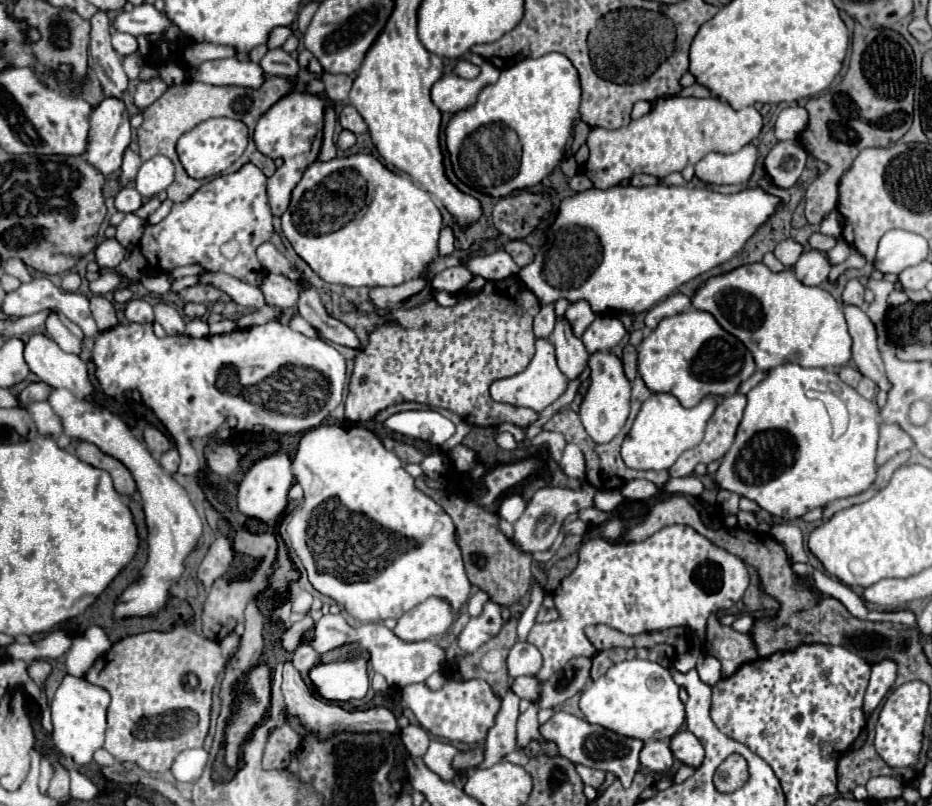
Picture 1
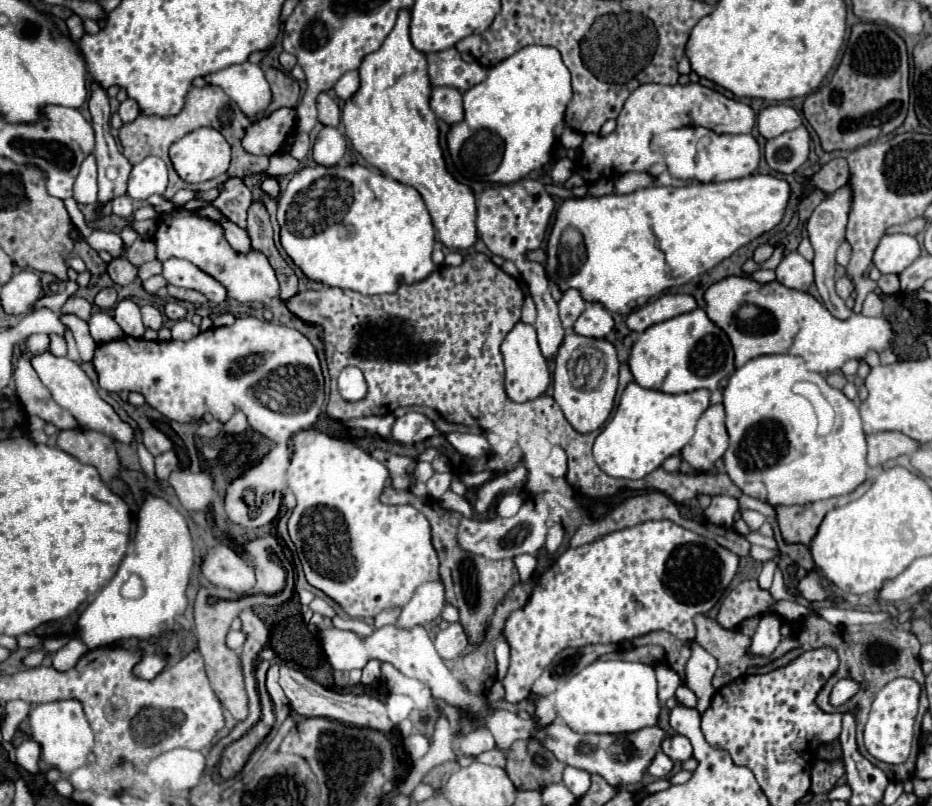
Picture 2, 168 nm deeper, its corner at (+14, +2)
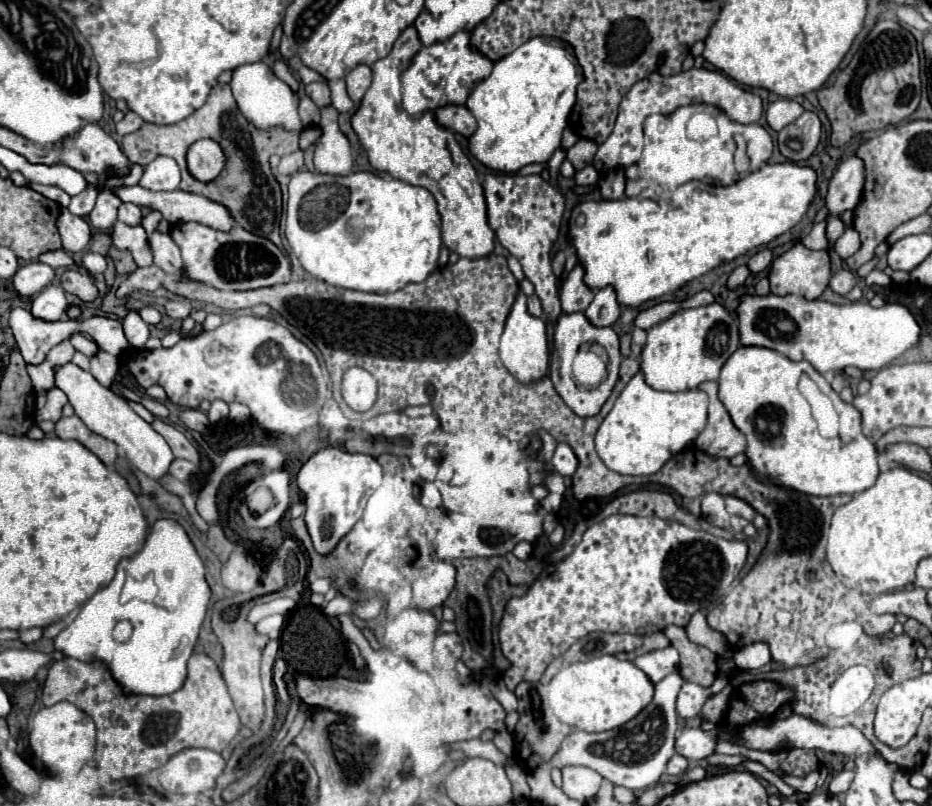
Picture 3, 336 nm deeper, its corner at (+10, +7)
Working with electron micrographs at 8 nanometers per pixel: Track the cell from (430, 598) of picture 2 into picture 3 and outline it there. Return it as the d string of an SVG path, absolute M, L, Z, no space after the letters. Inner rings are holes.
M446 561L434 563L426 571L426 575L422 575L418 583L412 585L416 607L424 611L432 611L434 607L444 605L446 597L454 589L454 577L456 577L456 569L450 563Z

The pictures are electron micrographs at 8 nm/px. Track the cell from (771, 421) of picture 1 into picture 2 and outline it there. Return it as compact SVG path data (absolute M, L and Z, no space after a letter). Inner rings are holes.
M780 354L780 356L758 356L748 360L744 366L736 368L728 378L722 404L726 408L726 428L730 436L730 446L724 454L724 464L728 476L744 494L768 502L770 506L810 504L850 494L868 478L866 434L862 430L858 408L840 390L828 386L826 376L806 370L804 360L800 356ZM798 380L814 382L822 390L826 400L834 406L836 424L828 436L816 434L816 414L810 402L792 392L792 386Z

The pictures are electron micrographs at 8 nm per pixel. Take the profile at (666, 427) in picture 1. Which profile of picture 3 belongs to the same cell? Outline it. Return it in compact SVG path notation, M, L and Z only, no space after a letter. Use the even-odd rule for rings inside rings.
M638 373L628 381L612 411L602 421L596 433L596 453L608 469L620 475L652 475L670 457L680 453L686 443L698 437L706 425L706 409L708 395L704 391L656 391Z

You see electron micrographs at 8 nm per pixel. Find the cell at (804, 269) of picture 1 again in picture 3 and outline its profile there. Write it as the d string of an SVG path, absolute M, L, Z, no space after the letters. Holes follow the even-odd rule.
M798 243L772 263L768 279L776 295L796 293L804 299L818 299L830 281L828 251L810 251Z

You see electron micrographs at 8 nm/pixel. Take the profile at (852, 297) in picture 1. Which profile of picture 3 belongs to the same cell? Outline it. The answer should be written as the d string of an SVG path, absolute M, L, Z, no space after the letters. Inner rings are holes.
M838 271L836 275L832 275L832 279L830 279L830 289L832 291L836 291L836 293L840 293L840 295L846 295L854 285L858 283L858 279L856 279L856 275L852 273L852 271Z

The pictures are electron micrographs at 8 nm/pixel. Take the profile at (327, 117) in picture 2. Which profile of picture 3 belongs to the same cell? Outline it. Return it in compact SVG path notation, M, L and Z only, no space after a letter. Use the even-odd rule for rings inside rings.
M310 83L306 85L306 93L320 109L330 105L330 89L326 83Z

